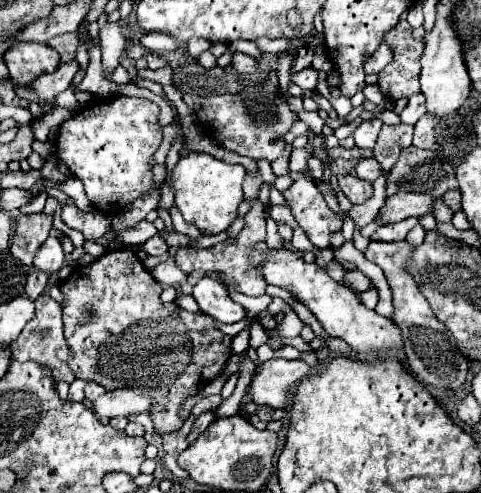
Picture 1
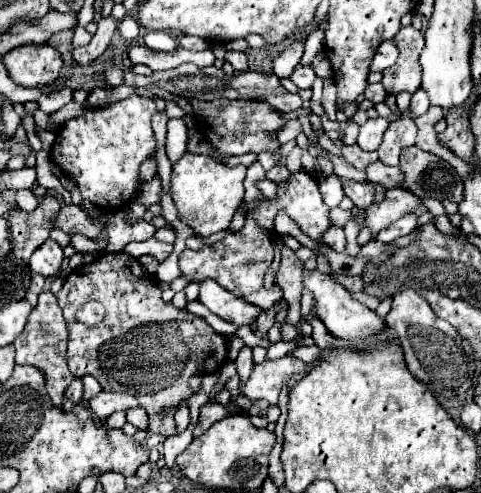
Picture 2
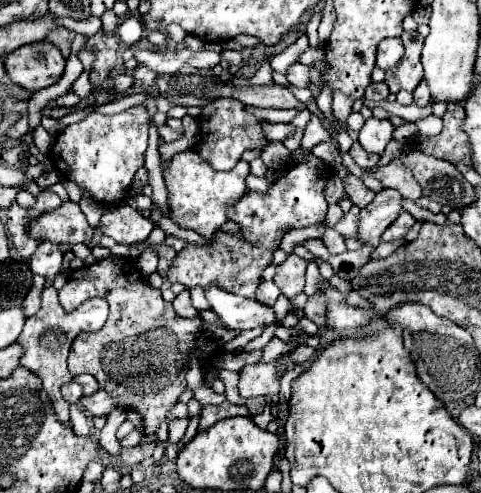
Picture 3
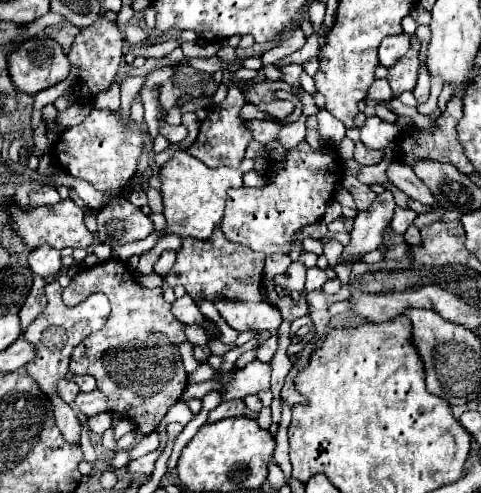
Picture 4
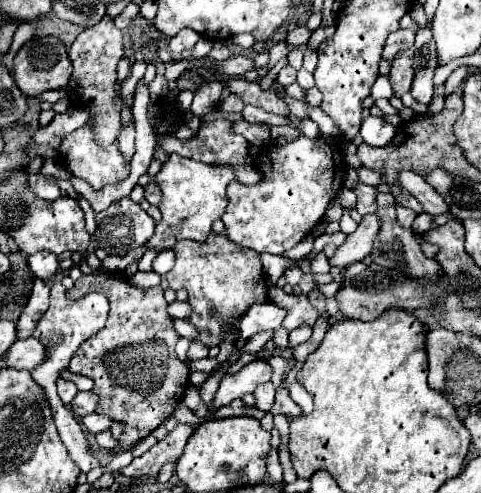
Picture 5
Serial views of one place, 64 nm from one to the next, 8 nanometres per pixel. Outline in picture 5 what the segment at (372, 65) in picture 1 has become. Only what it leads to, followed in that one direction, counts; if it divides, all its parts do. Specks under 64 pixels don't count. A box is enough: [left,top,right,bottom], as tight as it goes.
[382,24,420,62]

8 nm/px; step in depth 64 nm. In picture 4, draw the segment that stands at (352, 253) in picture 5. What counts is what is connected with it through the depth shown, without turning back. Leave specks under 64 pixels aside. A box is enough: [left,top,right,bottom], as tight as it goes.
[342,190,396,258]

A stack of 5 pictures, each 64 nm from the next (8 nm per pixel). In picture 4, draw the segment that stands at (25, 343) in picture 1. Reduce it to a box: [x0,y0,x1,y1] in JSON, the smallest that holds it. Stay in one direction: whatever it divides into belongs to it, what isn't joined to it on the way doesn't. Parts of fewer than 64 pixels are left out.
[22,282,110,444]

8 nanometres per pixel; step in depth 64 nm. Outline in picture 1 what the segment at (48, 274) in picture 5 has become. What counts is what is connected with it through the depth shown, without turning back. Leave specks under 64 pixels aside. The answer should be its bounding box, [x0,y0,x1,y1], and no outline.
[34,238,64,272]

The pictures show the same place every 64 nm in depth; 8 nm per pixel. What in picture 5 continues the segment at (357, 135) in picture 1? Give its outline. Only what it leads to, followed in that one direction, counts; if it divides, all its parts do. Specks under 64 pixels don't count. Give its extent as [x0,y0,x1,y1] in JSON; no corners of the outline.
[360,116,396,146]

